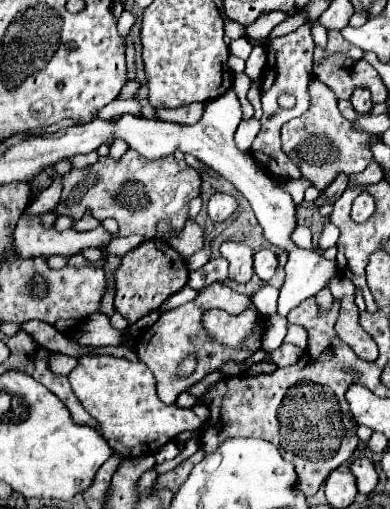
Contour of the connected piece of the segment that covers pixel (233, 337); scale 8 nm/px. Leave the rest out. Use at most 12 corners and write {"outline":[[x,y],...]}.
{"outline":[[208,310],[202,324],[220,344],[236,348],[252,332],[258,312],[238,316]]}

